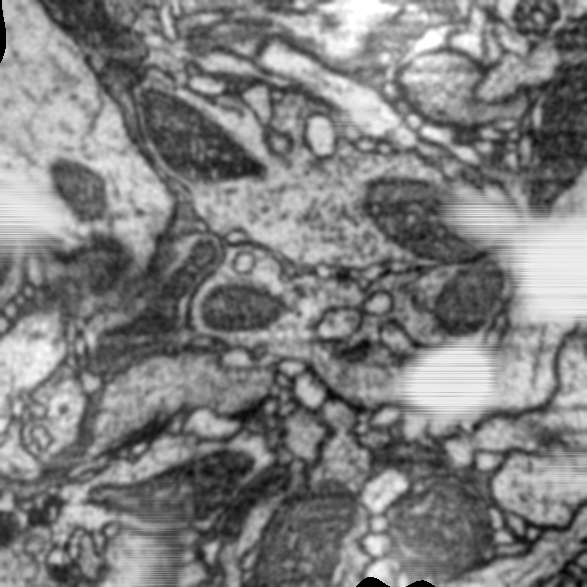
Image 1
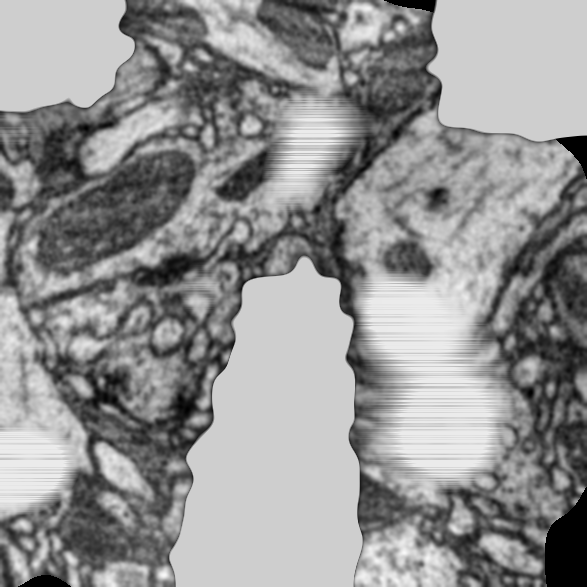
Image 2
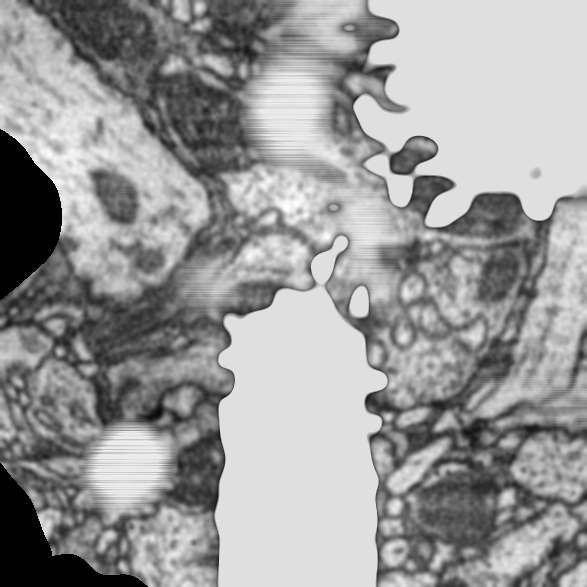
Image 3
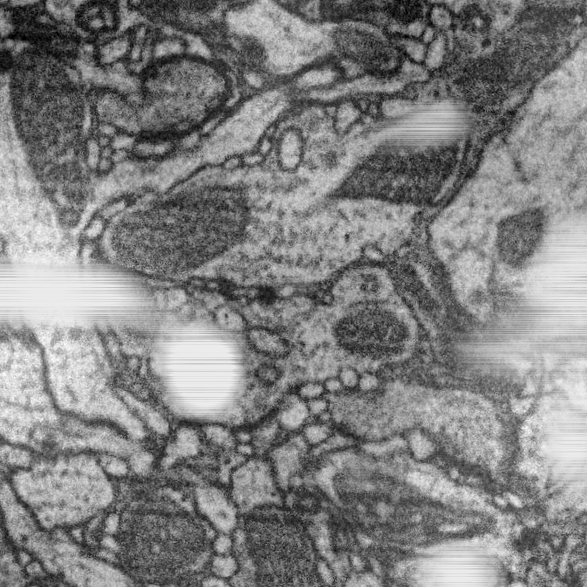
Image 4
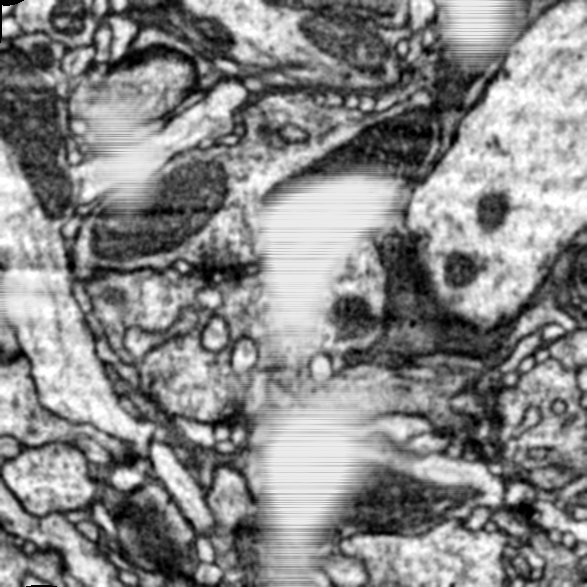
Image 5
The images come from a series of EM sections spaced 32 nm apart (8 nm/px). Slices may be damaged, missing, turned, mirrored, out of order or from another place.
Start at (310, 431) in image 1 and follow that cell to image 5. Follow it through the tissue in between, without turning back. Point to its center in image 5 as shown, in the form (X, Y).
(250, 464)

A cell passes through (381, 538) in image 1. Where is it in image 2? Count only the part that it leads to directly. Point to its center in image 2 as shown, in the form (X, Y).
(167, 574)

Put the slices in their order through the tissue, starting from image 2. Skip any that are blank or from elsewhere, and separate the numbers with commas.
2, 5, 3, 4, 1

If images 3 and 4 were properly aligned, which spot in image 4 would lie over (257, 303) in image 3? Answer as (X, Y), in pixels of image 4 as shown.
(368, 336)

